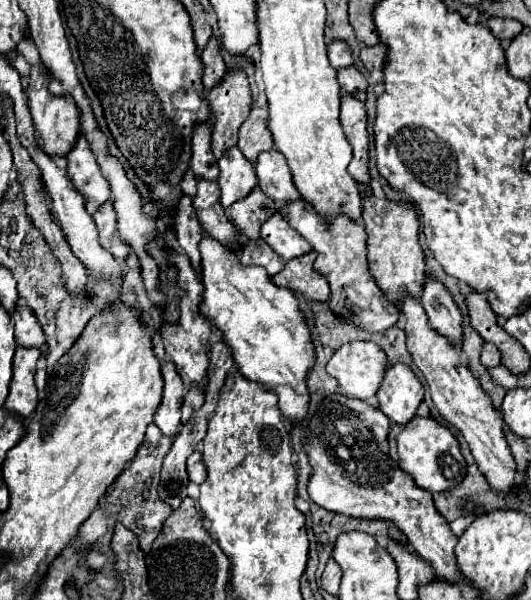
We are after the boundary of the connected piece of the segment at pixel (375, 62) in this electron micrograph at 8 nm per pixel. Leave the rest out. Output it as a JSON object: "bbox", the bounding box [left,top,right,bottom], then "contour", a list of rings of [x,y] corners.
{"bbox":[361,44,387,72],"contour":[[[385,44],[365,46],[361,50],[361,60],[363,60],[363,64],[369,72],[371,70],[381,70],[385,66],[385,60],[387,60],[387,46]]]}

